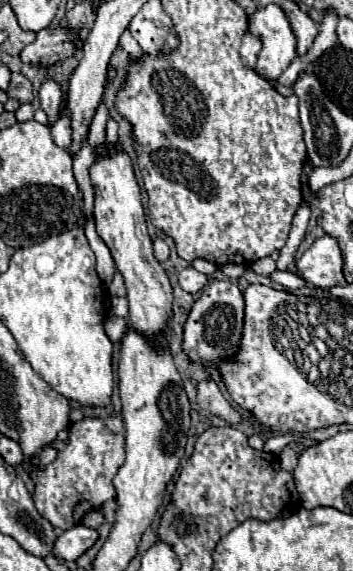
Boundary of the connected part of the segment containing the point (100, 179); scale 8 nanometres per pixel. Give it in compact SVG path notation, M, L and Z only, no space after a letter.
M101 143L95 149L95 161L89 167L91 185L95 191L95 207L93 217L97 225L97 235L109 247L117 271L125 279L127 299L129 299L129 321L143 335L161 333L171 319L171 303L173 291L169 285L169 277L161 263L153 257L151 237L147 233L145 211L141 203L141 189L137 185L131 157L119 145Z

